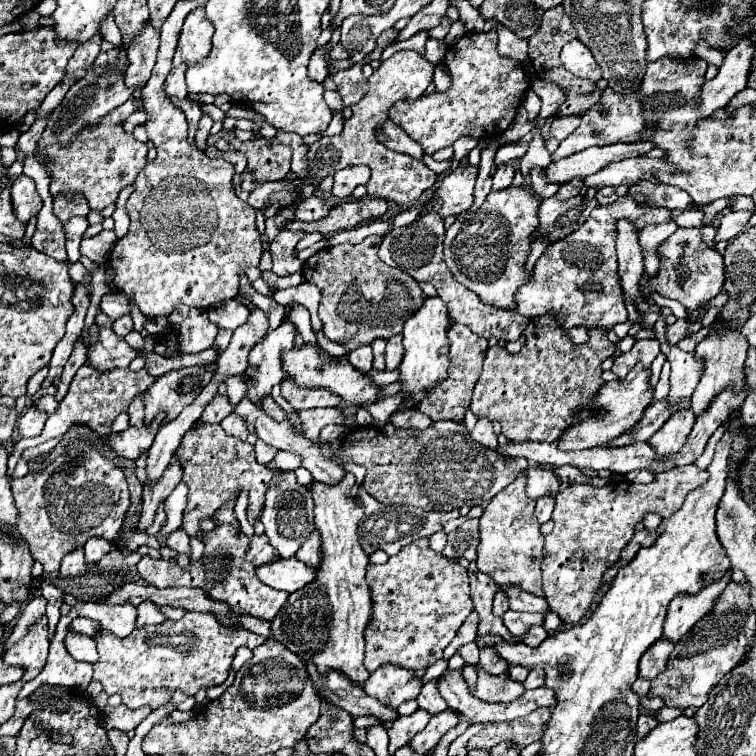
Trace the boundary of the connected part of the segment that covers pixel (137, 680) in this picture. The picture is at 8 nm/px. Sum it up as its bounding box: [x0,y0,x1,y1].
[92,612,266,710]

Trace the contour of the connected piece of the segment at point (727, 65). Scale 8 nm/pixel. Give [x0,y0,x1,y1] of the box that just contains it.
[698,36,752,120]

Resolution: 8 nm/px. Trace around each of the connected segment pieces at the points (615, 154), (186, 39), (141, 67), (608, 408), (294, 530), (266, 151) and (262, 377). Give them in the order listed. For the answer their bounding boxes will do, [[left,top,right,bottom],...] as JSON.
[[544,140,654,182],[174,6,214,66],[126,24,160,88],[560,362,654,450],[260,470,314,558],[216,132,290,192],[246,320,296,408]]

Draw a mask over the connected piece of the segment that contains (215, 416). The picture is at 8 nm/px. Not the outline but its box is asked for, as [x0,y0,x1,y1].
[198,394,232,424]

